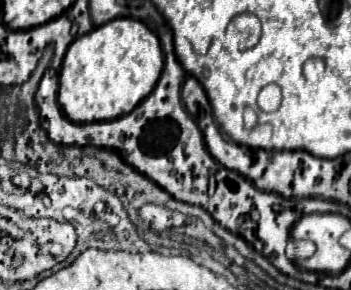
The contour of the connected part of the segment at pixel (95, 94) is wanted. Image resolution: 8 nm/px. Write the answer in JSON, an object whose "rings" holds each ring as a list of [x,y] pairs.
{"rings":[[[118,18],[70,44],[60,68],[58,102],[74,122],[114,120],[132,112],[152,92],[162,68],[164,56],[158,36],[140,20]]]}

